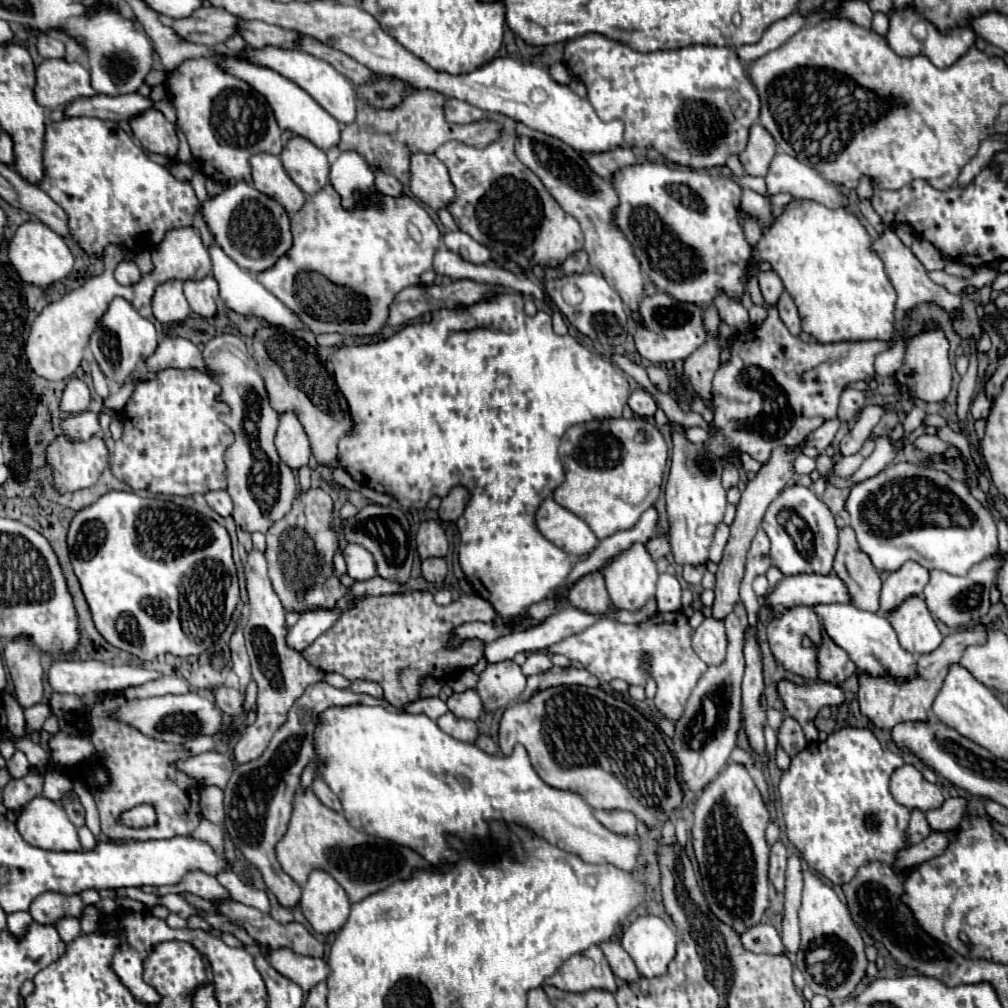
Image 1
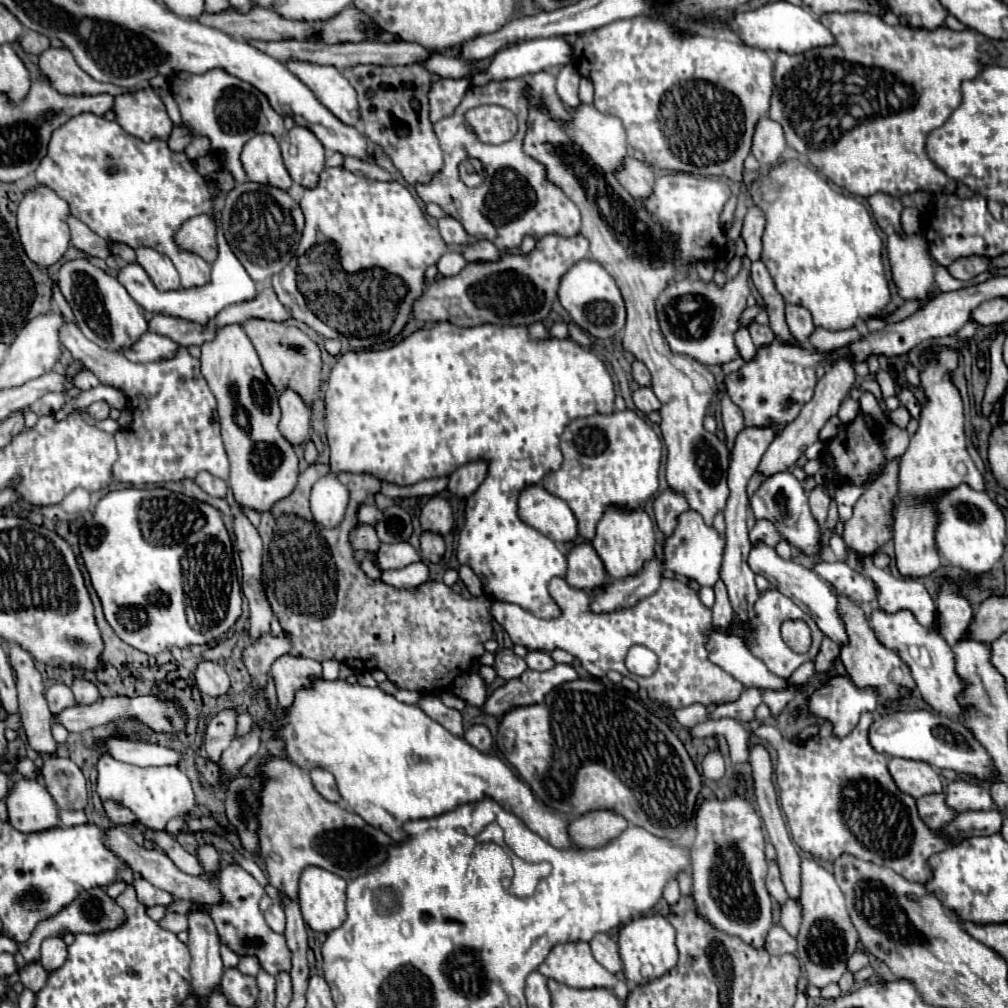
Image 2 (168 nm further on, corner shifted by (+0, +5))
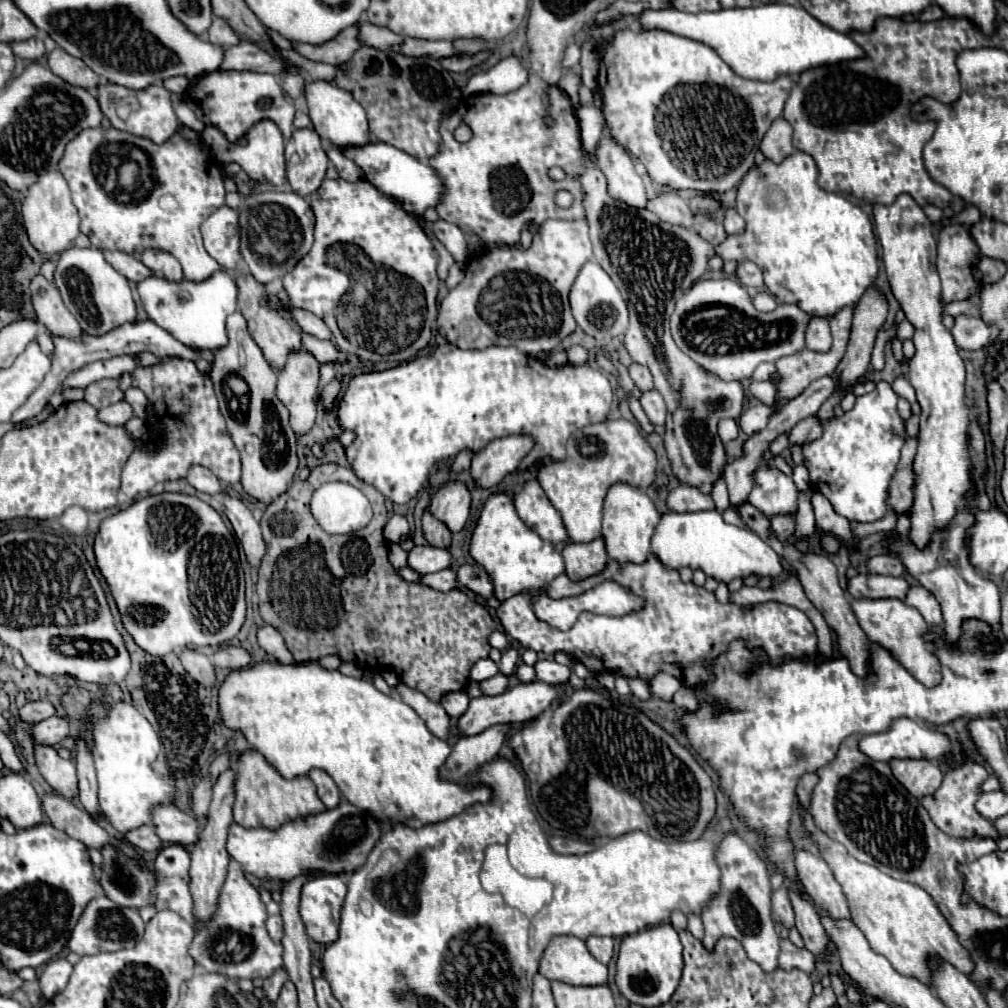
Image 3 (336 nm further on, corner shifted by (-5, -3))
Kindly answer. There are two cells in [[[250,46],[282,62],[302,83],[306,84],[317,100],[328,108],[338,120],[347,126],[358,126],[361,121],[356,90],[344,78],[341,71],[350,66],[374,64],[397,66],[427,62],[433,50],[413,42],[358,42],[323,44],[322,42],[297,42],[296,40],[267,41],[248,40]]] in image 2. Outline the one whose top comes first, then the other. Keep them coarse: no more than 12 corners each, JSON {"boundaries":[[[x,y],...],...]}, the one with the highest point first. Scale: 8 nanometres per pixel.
{"boundaries":[[[248,40],[286,65],[397,66],[427,62],[413,42],[323,44]],[[285,65],[347,126],[361,121],[356,90],[334,66]]]}

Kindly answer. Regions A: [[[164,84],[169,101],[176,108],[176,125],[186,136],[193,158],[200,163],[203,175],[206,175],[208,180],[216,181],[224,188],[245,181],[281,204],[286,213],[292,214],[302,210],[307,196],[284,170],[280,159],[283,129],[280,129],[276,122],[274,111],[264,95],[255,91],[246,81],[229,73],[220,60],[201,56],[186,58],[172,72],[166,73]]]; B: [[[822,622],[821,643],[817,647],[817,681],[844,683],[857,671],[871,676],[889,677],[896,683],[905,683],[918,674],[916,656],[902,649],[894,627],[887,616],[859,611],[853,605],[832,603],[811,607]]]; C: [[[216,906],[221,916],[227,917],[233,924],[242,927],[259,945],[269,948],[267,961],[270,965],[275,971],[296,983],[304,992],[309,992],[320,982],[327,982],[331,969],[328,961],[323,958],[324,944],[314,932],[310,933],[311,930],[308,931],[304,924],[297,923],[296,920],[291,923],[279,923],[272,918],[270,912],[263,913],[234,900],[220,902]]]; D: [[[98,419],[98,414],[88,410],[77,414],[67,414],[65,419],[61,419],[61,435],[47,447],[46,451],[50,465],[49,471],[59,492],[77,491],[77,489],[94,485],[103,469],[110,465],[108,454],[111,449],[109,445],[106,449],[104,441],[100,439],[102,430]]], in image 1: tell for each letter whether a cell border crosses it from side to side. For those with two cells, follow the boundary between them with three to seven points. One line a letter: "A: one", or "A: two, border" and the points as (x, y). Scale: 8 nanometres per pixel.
A: two, border (279, 156), (268, 152), (258, 152), (249, 160), (253, 183)
B: two, border (822, 629), (846, 653), (858, 670)
C: two, border (269, 950), (285, 947), (297, 954), (322, 958)
D: two, border (99, 434), (96, 433), (86, 440), (73, 440), (63, 434), (61, 435)

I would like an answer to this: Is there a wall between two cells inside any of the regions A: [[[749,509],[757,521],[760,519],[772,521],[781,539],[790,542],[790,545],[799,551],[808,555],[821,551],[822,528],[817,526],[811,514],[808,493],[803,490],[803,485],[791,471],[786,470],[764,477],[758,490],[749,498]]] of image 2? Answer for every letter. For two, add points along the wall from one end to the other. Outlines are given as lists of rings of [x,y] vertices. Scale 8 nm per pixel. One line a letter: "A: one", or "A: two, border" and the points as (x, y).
A: one

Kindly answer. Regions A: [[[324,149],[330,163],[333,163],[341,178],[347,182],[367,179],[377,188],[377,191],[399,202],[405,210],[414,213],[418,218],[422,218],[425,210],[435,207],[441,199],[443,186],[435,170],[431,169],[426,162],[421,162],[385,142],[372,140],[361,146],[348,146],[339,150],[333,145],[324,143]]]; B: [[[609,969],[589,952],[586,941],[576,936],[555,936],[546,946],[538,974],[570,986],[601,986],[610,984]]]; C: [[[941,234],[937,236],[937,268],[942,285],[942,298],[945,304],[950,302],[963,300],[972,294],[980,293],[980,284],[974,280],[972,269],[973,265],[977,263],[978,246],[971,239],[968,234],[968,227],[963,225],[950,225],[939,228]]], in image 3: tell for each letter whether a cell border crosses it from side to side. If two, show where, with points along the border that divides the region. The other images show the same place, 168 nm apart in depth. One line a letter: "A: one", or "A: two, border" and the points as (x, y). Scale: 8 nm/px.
A: two, border (339, 150), (360, 169), (364, 178)
B: one
C: one

